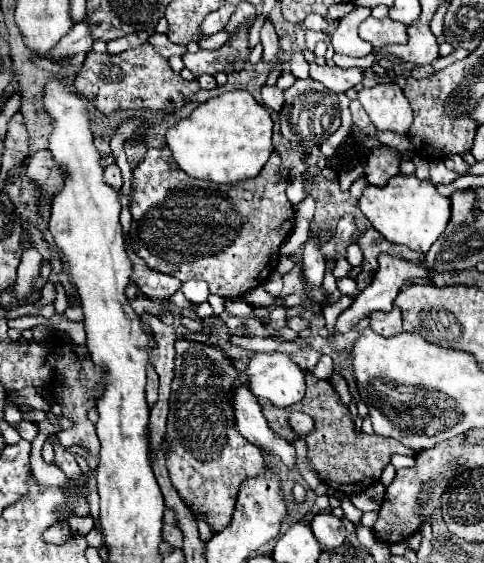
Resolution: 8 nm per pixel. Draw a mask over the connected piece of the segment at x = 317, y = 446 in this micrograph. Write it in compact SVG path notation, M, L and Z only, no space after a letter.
M306 371L304 401L298 401L290 407L284 407L284 409L268 407L268 409L262 409L262 411L264 411L264 417L270 425L270 429L274 429L274 433L278 431L280 437L286 437L286 441L296 439L296 433L288 425L288 415L292 411L302 411L302 413L306 413L314 419L314 423L316 423L314 431L306 437L308 467L318 473L322 483L326 483L328 487L332 487L334 491L340 491L344 495L364 493L366 487L372 487L380 479L382 469L390 463L392 455L396 455L396 453L398 455L412 455L412 451L408 447L404 447L402 443L388 439L388 437L366 435L366 433L360 433L360 437L356 437L354 435L354 423L350 421L350 413L342 405L334 387L328 381L316 379L310 371Z

